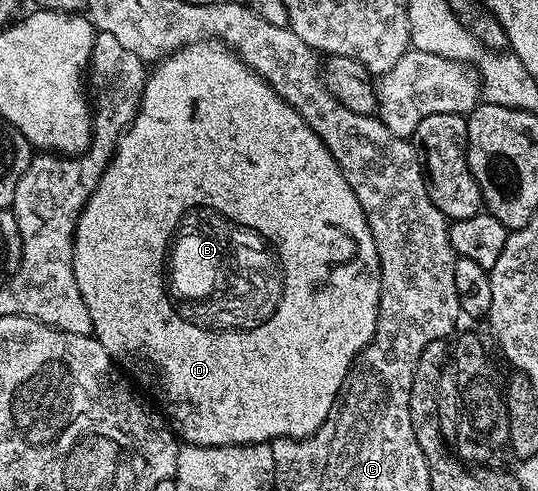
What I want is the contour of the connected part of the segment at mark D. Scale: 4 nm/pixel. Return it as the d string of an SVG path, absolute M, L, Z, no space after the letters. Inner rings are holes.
M218 39L191 43L167 58L158 60L150 68L147 84L143 86L139 112L132 119L131 126L119 136L111 164L105 169L97 189L79 215L75 241L71 245L71 268L77 289L89 309L93 338L102 345L105 353L109 353L113 362L154 400L158 410L169 420L176 436L192 447L249 447L252 443L270 443L272 439L307 439L317 433L325 417L329 417L329 409L333 409L337 388L351 372L351 366L359 354L371 344L377 329L381 265L359 195L353 193L333 153L325 149L321 137L309 129L301 113L297 113L297 109L284 101L267 84L266 79L245 65L243 59ZM171 223L251 223L251 227L247 227L247 239L235 239L235 243L243 243L243 247L247 247L247 255L243 255L239 271L231 271L231 275L235 275L235 287L231 287L231 291L239 291L239 283L255 287L251 323L247 323L243 331L202 331L187 327L187 323L183 323L183 319L171 311Z

